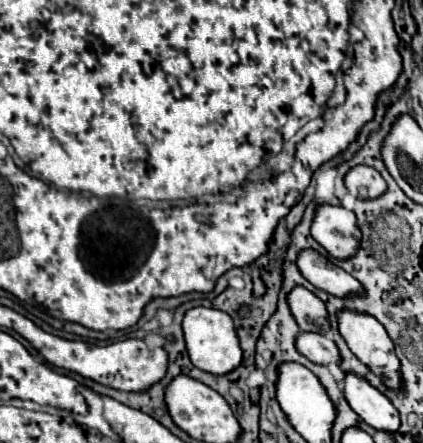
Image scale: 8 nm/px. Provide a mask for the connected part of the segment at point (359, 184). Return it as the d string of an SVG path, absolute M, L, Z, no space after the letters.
M356 166L346 174L346 188L358 200L374 200L386 192L386 182L374 168Z

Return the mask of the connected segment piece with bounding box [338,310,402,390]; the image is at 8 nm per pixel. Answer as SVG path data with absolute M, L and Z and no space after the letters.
M340 312L338 316L338 324L340 324L340 334L346 340L348 348L358 356L360 362L364 362L374 374L378 374L384 382L386 388L390 390L402 390L402 372L400 372L400 360L394 352L394 342L390 340L390 336L386 334L384 326L374 320L372 316L362 316L360 312Z

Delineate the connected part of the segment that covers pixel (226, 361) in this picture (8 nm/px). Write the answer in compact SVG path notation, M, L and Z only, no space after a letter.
M204 306L192 308L186 312L182 328L184 328L190 360L196 368L216 374L216 376L224 376L242 364L242 348L238 342L234 320L226 312L216 310L216 308L204 308Z

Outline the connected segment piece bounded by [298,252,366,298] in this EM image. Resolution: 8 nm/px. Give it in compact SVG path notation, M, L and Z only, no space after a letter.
M300 252L298 268L308 282L332 296L366 296L364 286L356 278L352 278L340 266L334 266L318 252Z

